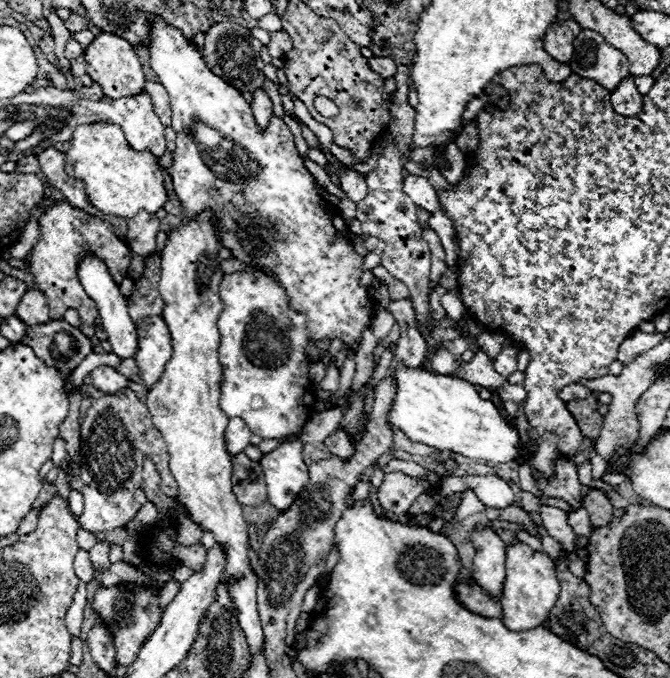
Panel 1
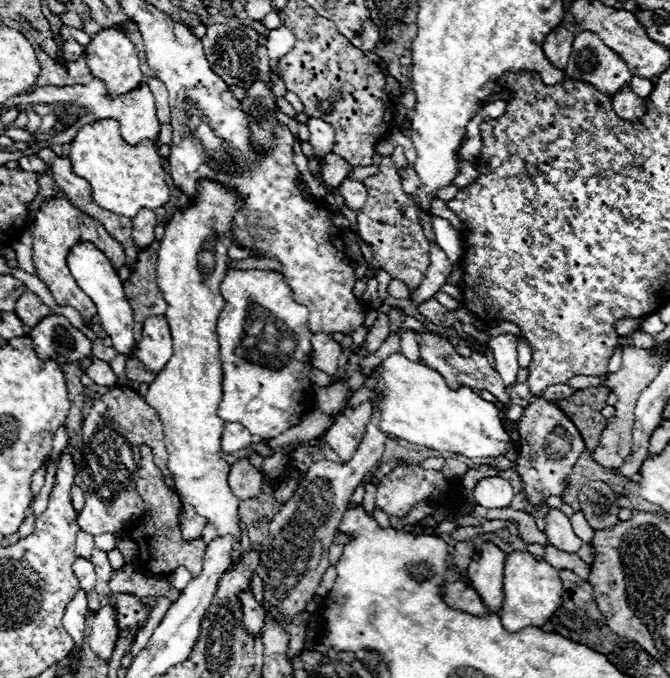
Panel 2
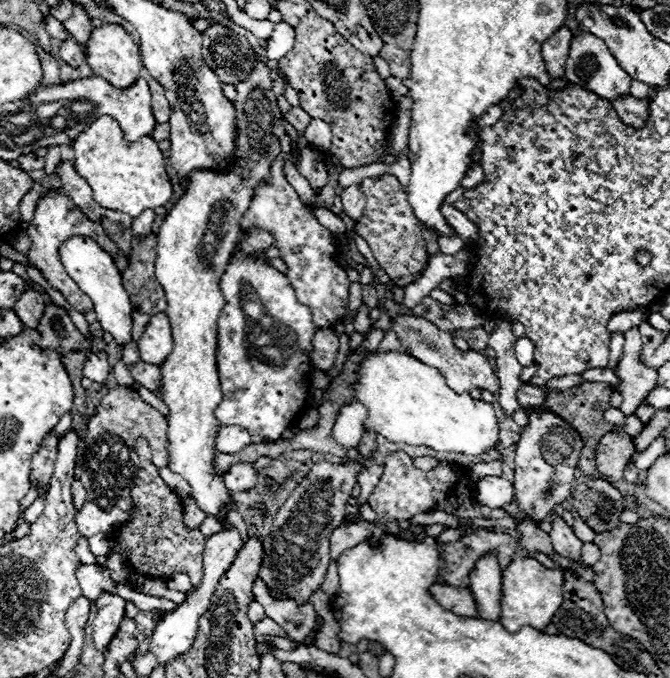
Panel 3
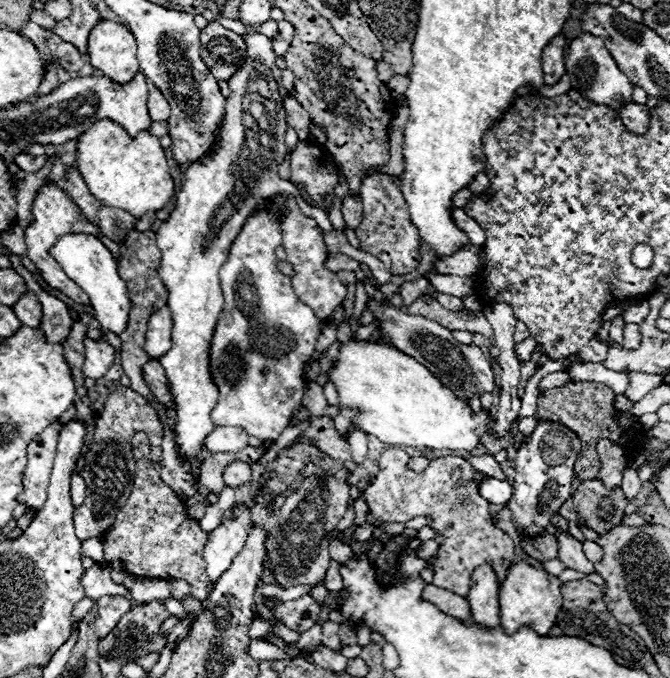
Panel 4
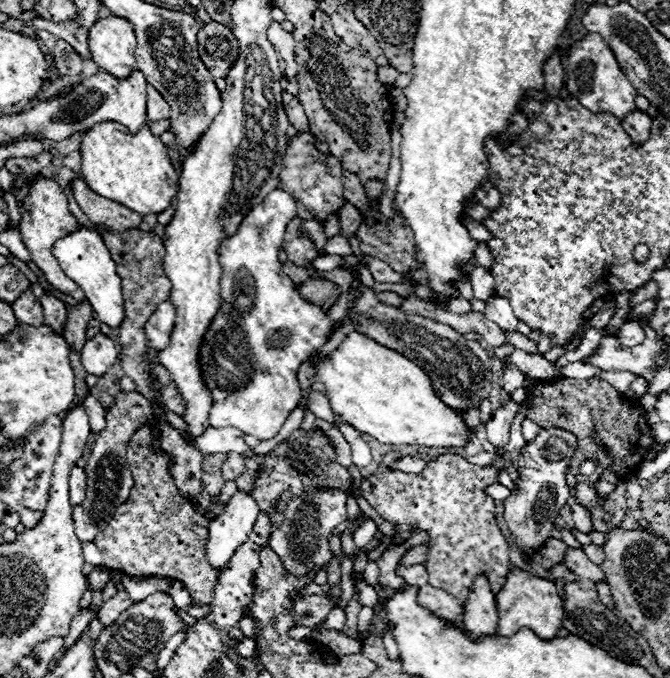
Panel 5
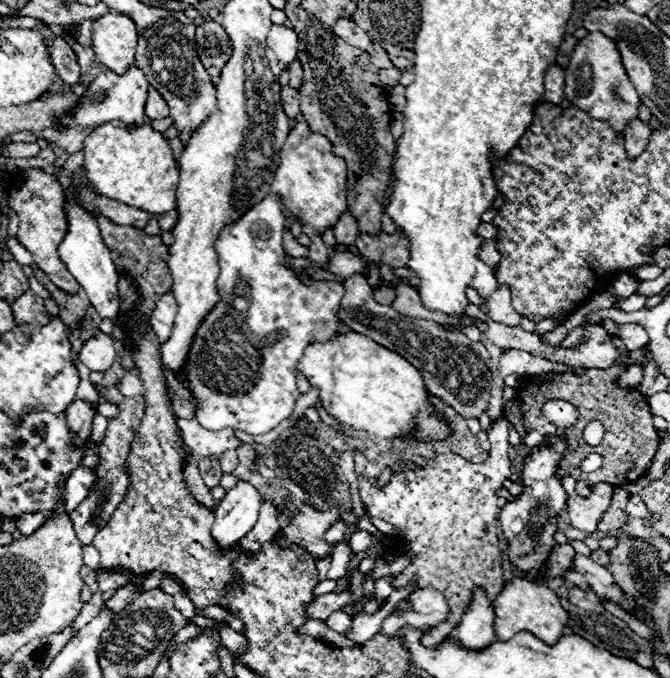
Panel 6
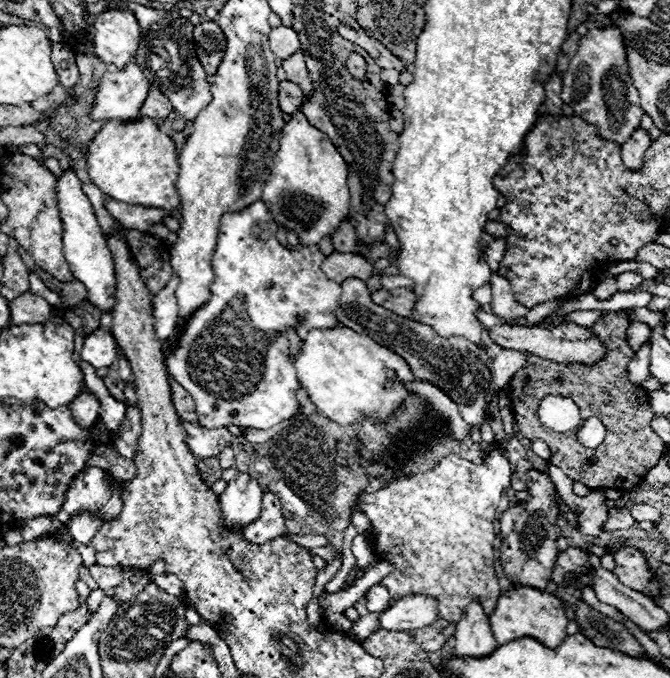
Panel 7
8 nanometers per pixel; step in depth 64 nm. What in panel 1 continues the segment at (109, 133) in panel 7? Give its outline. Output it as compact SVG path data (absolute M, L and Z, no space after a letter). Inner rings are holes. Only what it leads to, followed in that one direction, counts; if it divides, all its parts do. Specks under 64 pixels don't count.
M98 122L78 126L70 140L70 150L66 152L66 172L84 182L90 204L104 214L130 220L140 210L154 214L168 200L158 158L148 150L132 150L118 124Z

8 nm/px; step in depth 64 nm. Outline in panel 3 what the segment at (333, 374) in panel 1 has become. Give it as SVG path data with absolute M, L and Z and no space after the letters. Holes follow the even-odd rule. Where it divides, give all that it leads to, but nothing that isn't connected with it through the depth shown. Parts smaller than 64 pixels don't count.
M332 328L318 330L314 336L314 350L310 354L310 362L318 370L328 370L338 354L338 336Z

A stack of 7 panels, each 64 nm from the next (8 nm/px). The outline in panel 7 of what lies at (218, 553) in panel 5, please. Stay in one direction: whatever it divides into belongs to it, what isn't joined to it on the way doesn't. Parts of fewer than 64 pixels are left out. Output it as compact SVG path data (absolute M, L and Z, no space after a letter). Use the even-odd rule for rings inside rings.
M240 472L236 480L220 494L220 506L226 518L226 524L248 526L260 516L262 510L262 488L256 478L248 472Z

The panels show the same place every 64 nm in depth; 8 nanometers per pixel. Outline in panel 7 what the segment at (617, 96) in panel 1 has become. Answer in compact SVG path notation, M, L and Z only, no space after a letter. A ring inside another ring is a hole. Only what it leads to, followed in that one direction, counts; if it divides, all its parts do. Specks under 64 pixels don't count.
M640 128L632 134L632 138L622 146L622 162L628 170L640 170L642 168L642 158L644 152L650 146L650 138L648 134Z

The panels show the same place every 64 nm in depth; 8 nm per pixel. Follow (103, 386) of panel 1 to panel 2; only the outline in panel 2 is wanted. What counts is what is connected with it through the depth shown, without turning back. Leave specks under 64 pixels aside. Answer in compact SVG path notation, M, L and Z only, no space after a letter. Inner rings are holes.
M100 358L92 360L92 364L86 368L86 376L92 378L100 386L114 384L114 372L112 372L112 368L108 366L108 362L104 362Z

